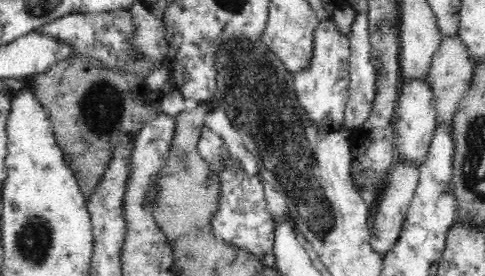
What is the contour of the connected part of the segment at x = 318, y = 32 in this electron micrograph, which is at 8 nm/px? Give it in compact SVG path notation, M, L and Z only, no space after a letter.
M333 18L319 20L313 34L314 49L310 65L293 75L295 92L299 104L313 123L329 133L340 132L345 129L344 112L349 96L349 37L340 32Z

